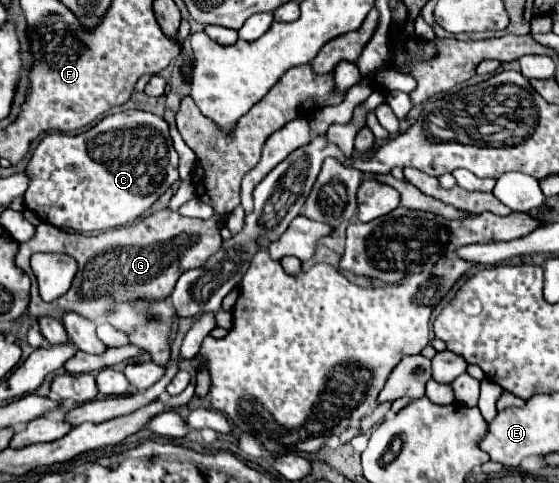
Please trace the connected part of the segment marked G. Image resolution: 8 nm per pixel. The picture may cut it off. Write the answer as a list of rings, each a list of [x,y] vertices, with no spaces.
[[[163,209],[147,215],[145,219],[119,227],[101,235],[81,235],[81,233],[65,233],[49,223],[39,223],[35,235],[19,243],[17,265],[31,273],[29,257],[37,251],[47,253],[67,253],[77,259],[79,271],[73,281],[73,287],[61,295],[59,299],[45,303],[37,291],[37,285],[31,285],[31,303],[29,313],[35,317],[55,315],[61,311],[73,309],[83,317],[105,317],[109,307],[121,301],[135,301],[141,297],[149,299],[165,299],[171,295],[177,277],[181,273],[205,265],[207,257],[211,257],[221,247],[221,229],[227,225],[227,215],[213,215],[211,219],[193,219],[183,217],[177,211]]]

